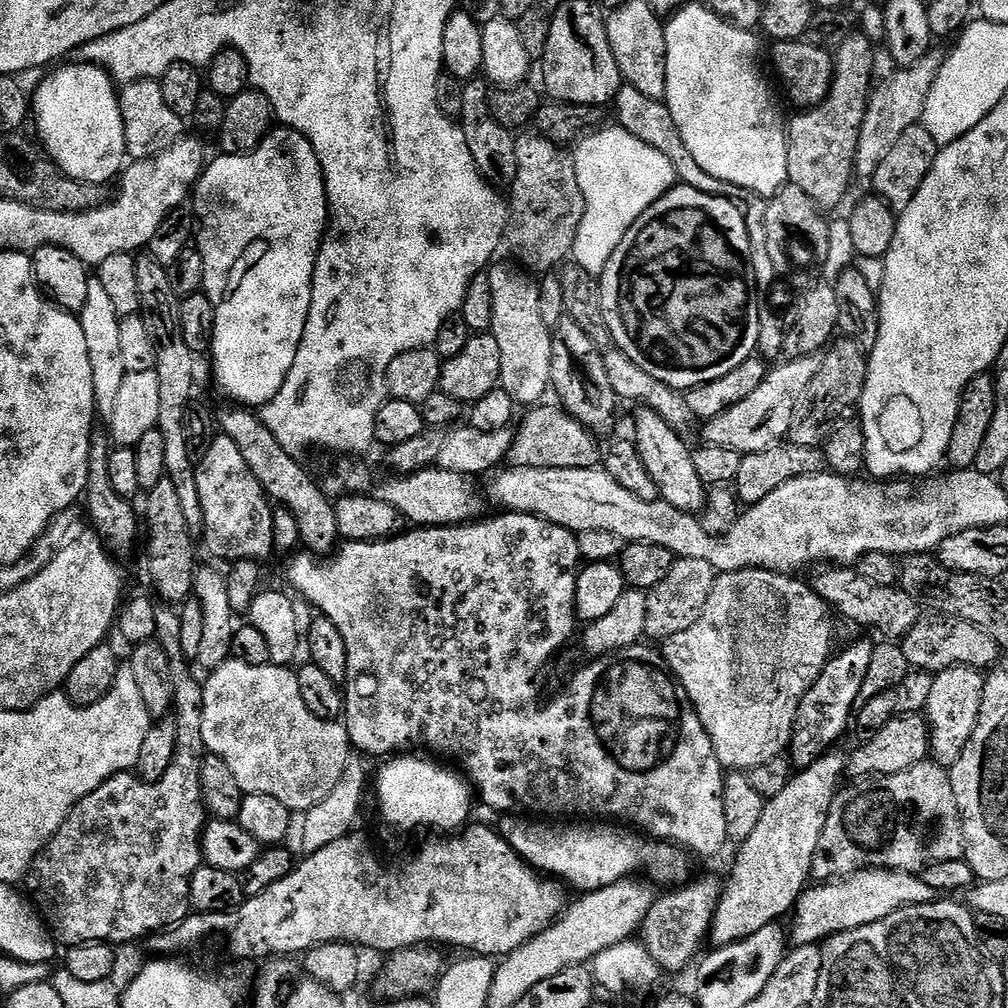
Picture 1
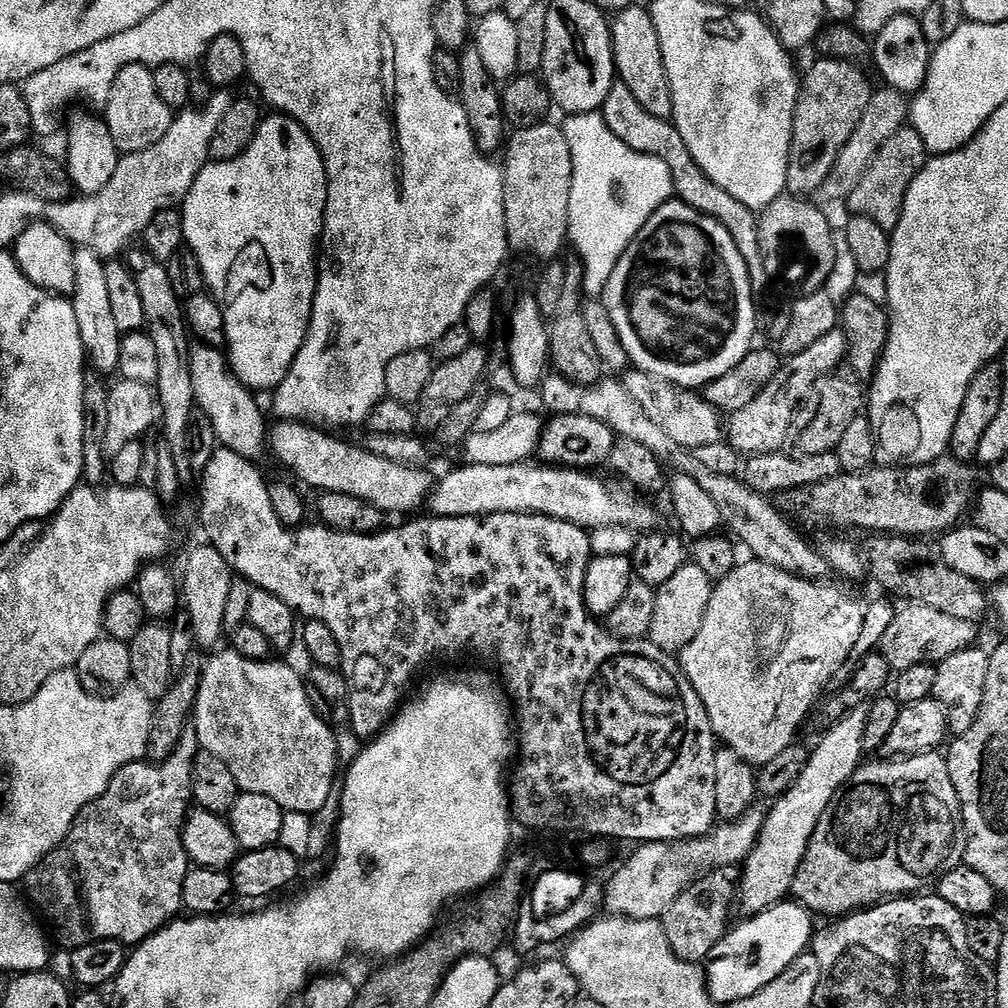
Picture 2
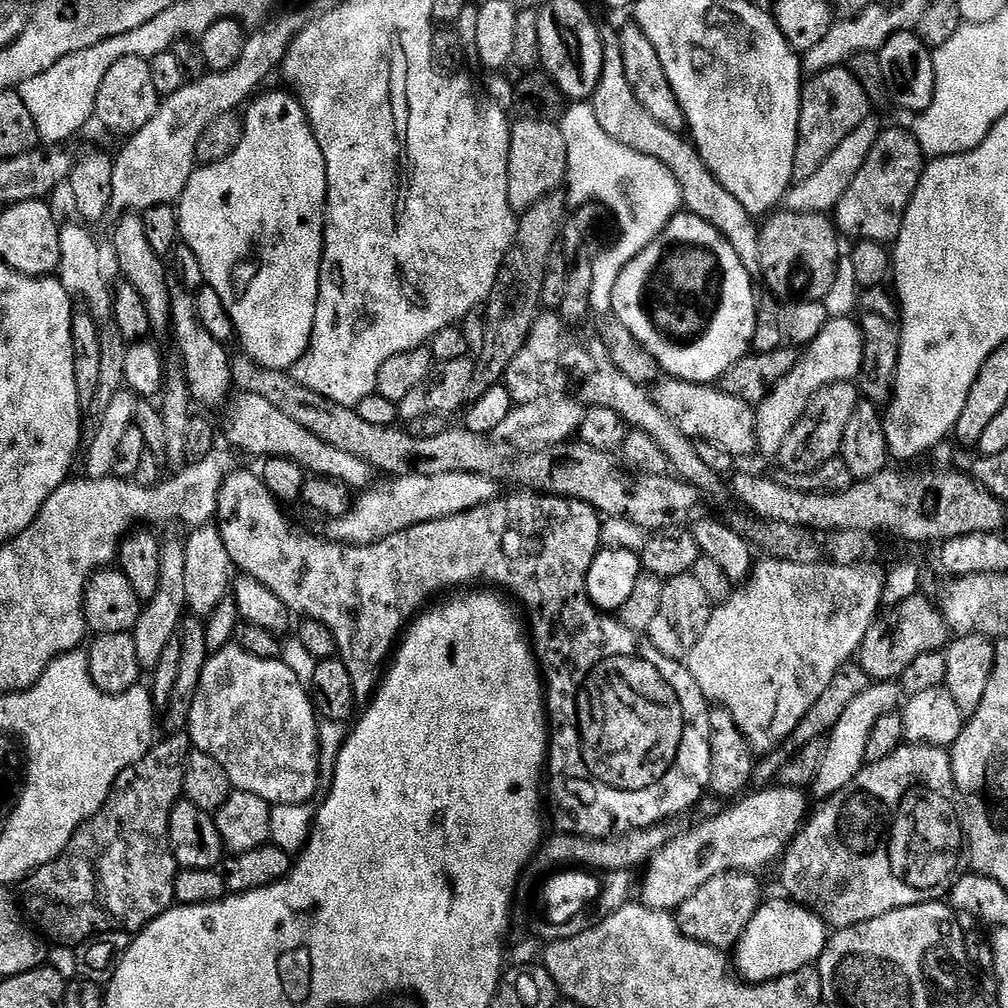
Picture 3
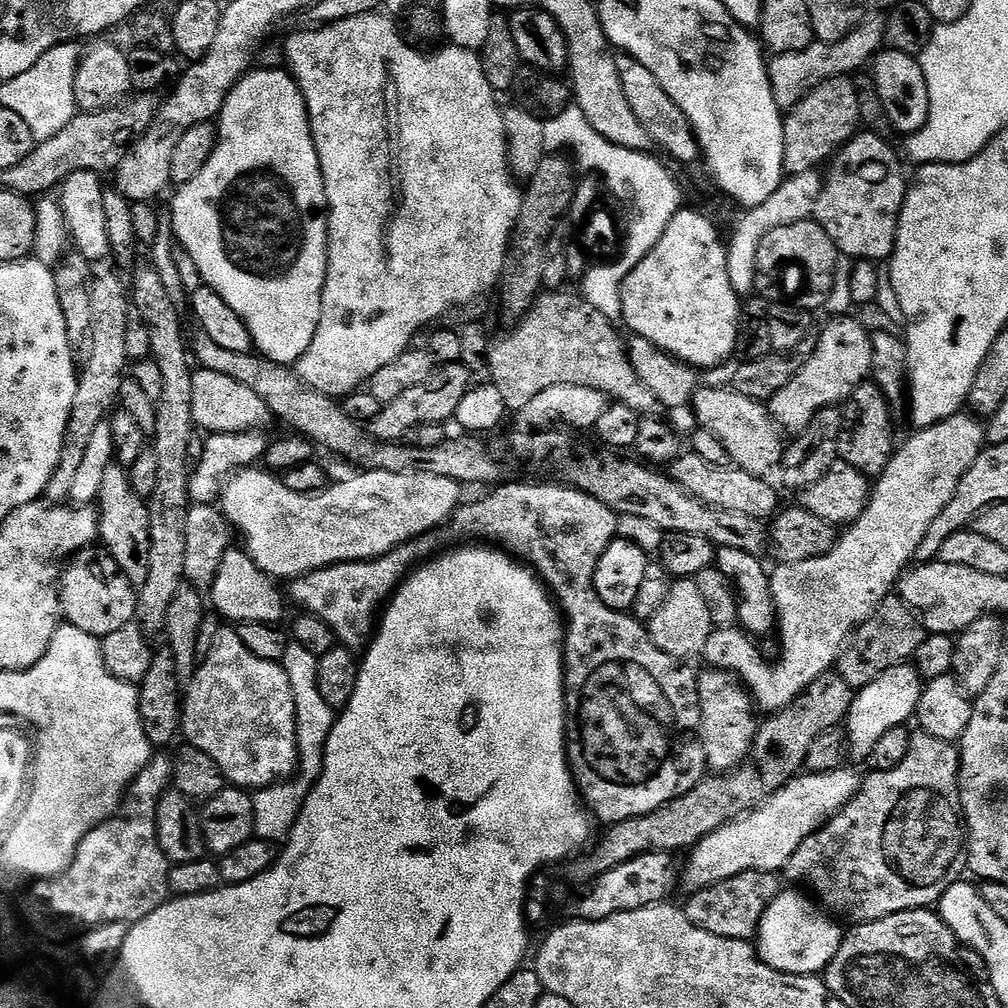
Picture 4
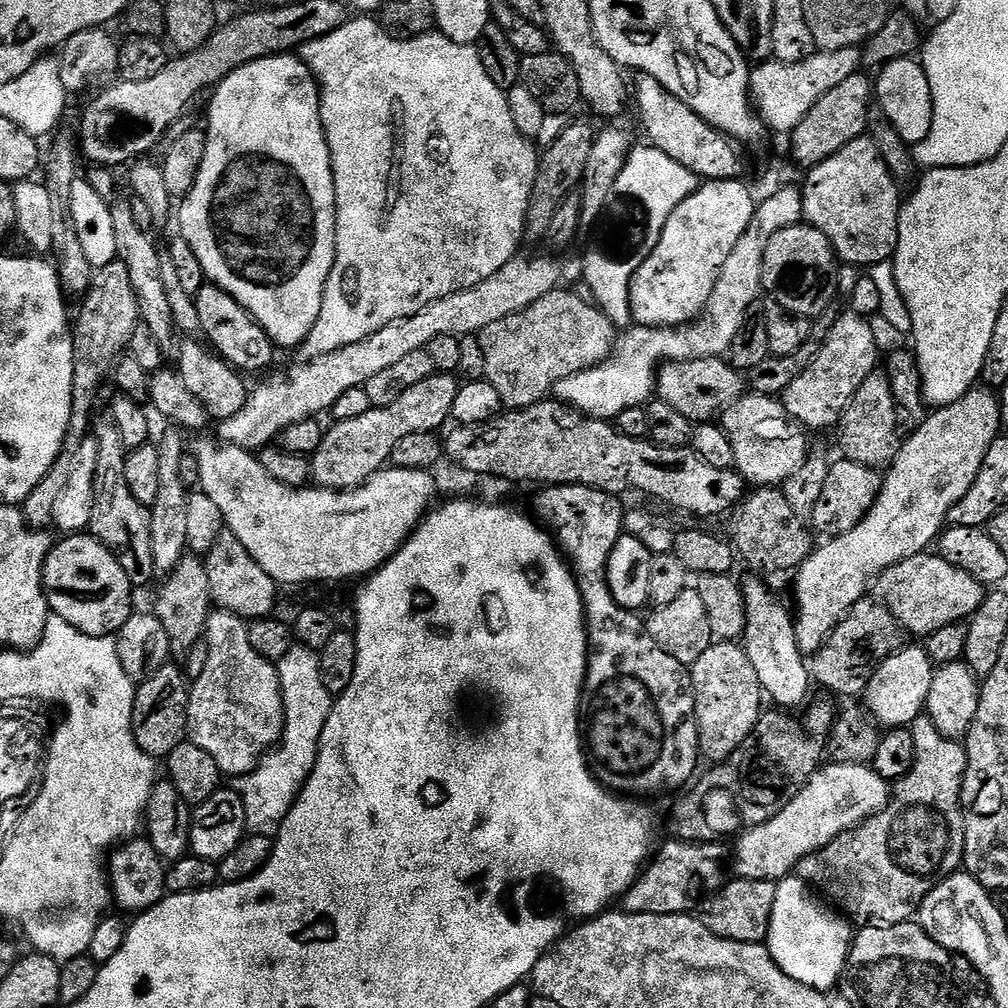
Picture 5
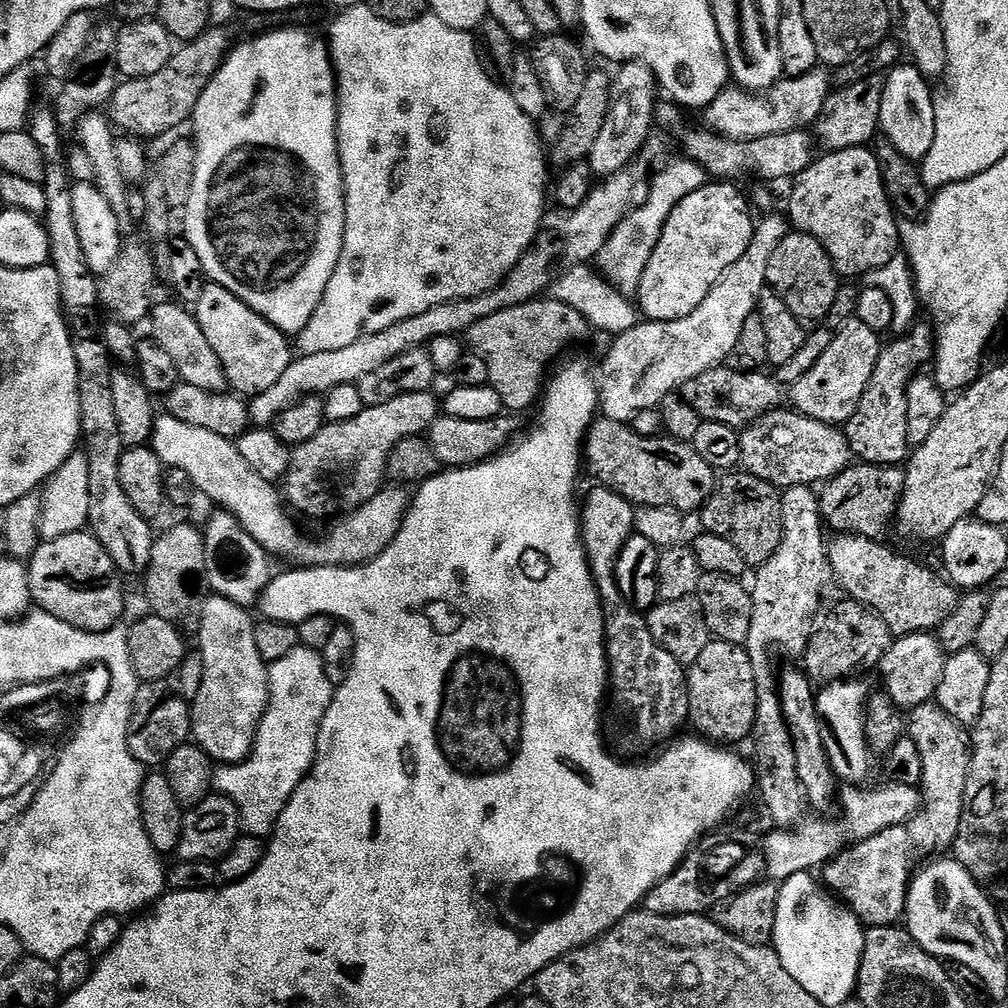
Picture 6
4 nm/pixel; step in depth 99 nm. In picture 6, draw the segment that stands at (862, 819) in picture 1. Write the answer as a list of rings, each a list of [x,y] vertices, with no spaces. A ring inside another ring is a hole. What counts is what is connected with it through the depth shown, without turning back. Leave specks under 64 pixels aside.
[[[929,702],[906,716],[906,736],[917,743],[922,758],[922,811],[905,824],[890,826],[868,840],[853,843],[823,869],[825,885],[868,928],[891,928],[905,919],[908,888],[914,873],[925,862],[953,847],[962,822],[964,795],[972,761],[972,737],[963,724],[954,722],[942,706]]]

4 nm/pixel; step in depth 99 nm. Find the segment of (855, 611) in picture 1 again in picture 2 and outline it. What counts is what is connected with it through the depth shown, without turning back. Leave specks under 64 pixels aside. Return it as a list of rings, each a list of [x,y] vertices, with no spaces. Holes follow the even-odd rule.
[[[552,374],[543,381],[542,391],[544,390],[544,404],[549,408],[552,414],[579,414],[581,416],[589,416],[590,418],[598,418],[598,422],[605,424],[607,428],[612,429],[621,441],[629,440],[632,444],[637,444],[640,448],[645,448],[649,457],[655,458],[657,461],[669,460],[676,467],[676,470],[683,469],[687,475],[698,482],[698,486],[702,486],[702,490],[706,490],[706,494],[710,494],[710,499],[714,501],[714,506],[718,506],[718,514],[720,515],[720,523],[725,529],[741,545],[745,544],[752,553],[751,559],[761,560],[764,564],[774,566],[778,570],[786,570],[786,574],[794,574],[800,576],[803,580],[819,580],[825,579],[824,575],[829,575],[830,567],[828,559],[824,557],[823,551],[811,548],[798,533],[792,529],[792,524],[772,505],[773,501],[769,497],[764,496],[761,492],[756,492],[749,486],[739,475],[723,476],[722,474],[710,474],[710,470],[706,470],[706,466],[702,466],[694,458],[688,458],[684,464],[684,456],[686,449],[678,446],[678,442],[674,442],[674,438],[670,438],[670,434],[664,433],[662,429],[646,414],[646,410],[642,410],[642,406],[635,398],[626,390],[626,386],[619,379],[605,378],[599,384],[589,387],[587,390],[585,385],[573,384],[571,380],[565,380],[559,374]]]

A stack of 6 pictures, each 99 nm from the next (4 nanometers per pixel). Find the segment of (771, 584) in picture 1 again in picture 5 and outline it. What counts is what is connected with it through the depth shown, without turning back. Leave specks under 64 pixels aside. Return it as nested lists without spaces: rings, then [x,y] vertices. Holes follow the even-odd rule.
[[[977,386],[972,391],[967,392],[962,398],[958,398],[958,402],[948,404],[944,408],[936,408],[929,411],[927,418],[922,422],[922,426],[911,429],[910,435],[912,436],[903,441],[898,450],[898,454],[894,458],[894,462],[887,469],[884,476],[884,485],[878,494],[878,498],[874,502],[874,506],[866,514],[866,518],[854,526],[854,530],[850,530],[841,536],[833,536],[824,545],[817,547],[812,555],[795,569],[794,577],[796,576],[796,608],[794,604],[794,619],[796,622],[796,637],[798,638],[798,646],[800,651],[805,654],[815,654],[820,647],[828,641],[828,635],[840,625],[840,621],[850,609],[858,603],[859,600],[865,599],[867,590],[869,591],[870,585],[875,581],[876,577],[884,571],[885,568],[894,566],[899,560],[905,560],[911,556],[918,556],[929,551],[928,548],[937,543],[938,537],[945,531],[948,524],[948,515],[954,505],[956,505],[962,497],[966,494],[966,490],[970,490],[970,486],[974,486],[974,478],[978,474],[978,470],[982,470],[982,462],[986,458],[986,454],[990,450],[990,446],[995,442],[996,437],[1001,435],[1002,425],[1000,423],[1000,397],[993,389],[987,386]]]

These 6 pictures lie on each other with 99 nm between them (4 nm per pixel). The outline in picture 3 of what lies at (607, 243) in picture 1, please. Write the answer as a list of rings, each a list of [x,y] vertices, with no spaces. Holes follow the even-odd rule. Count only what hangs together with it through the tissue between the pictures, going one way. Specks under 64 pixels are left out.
[[[569,103],[558,121],[558,127],[568,159],[567,195],[604,196],[605,206],[616,215],[616,224],[620,227],[621,236],[617,238],[616,245],[606,249],[601,256],[597,255],[592,262],[594,282],[590,286],[590,306],[593,313],[608,314],[612,310],[618,274],[622,274],[624,267],[681,211],[680,187],[674,174],[670,174],[662,162],[646,154],[638,154],[638,150],[630,150],[610,138],[610,134],[598,126],[596,116],[587,103]]]

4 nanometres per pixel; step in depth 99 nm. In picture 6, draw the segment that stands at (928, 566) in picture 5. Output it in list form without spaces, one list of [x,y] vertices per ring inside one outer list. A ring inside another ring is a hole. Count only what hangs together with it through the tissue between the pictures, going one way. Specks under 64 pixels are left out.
[[[840,534],[835,537],[836,541],[828,544],[828,566],[833,581],[840,583],[843,595],[850,600],[856,600],[864,604],[886,622],[893,637],[908,636],[912,632],[932,632],[939,629],[946,618],[954,610],[958,599],[958,589],[955,584],[949,582],[939,571],[931,572],[924,564],[903,556],[900,552],[891,552],[880,540],[868,540],[864,536],[850,536]]]

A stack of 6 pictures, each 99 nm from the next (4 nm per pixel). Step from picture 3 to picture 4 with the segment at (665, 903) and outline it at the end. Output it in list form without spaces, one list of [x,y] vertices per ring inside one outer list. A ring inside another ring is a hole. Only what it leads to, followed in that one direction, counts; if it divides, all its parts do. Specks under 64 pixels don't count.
[[[841,766],[835,772],[813,772],[795,776],[759,808],[714,830],[714,834],[702,838],[702,842],[690,849],[687,853],[688,861],[683,861],[682,864],[682,888],[685,888],[685,893],[701,892],[704,888],[714,886],[726,878],[734,878],[743,872],[779,873],[787,869],[794,850],[798,850],[798,846],[802,846],[806,838],[813,836],[819,828],[823,828],[829,820],[834,819],[859,792],[861,783],[861,777],[856,777],[848,766]]]

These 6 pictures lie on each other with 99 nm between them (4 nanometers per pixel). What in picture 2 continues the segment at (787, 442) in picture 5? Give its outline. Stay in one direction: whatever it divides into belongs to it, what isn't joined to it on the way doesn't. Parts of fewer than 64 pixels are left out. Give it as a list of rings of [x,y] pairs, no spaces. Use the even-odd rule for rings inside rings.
[[[629,370],[623,373],[622,383],[626,390],[638,403],[642,410],[656,423],[678,446],[686,450],[695,450],[698,446],[714,446],[721,443],[726,436],[726,424],[722,414],[710,402],[706,402],[699,391],[680,388],[674,382],[666,382],[666,378],[658,378],[649,372]]]

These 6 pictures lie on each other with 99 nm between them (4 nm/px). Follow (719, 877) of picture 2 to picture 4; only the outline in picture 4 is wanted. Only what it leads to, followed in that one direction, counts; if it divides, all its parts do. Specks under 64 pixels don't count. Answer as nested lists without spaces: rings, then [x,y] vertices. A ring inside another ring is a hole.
[[[743,872],[734,878],[726,878],[701,892],[691,893],[688,904],[683,905],[684,913],[702,930],[718,934],[718,938],[734,938],[751,941],[759,933],[760,923],[774,898],[780,895],[781,877],[775,872]]]

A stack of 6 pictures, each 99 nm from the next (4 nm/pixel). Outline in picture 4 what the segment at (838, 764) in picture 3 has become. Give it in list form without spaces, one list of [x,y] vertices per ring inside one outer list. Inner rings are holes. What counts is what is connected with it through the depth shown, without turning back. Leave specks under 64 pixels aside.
[[[915,663],[899,664],[874,678],[852,697],[846,721],[847,755],[856,760],[871,761],[872,751],[882,737],[893,728],[907,725],[916,715],[916,707],[924,693],[925,681],[920,679]]]

